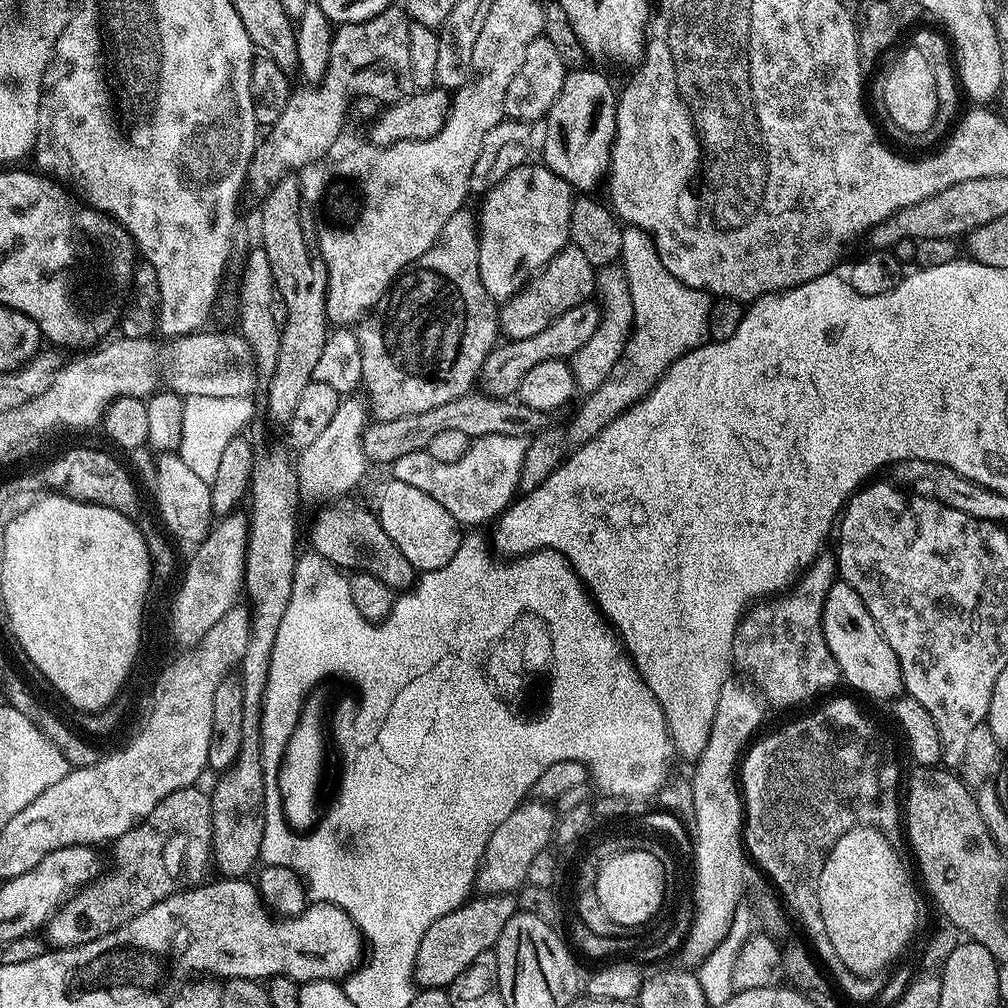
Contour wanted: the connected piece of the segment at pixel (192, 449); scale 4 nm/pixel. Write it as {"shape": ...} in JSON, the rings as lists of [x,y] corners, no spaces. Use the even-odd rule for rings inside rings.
{"shape":[[[189,396],[184,401],[182,410],[182,438],[178,454],[198,478],[209,482],[218,470],[218,461],[222,458],[222,450],[235,436],[241,435],[244,427],[252,420],[252,403],[247,396],[242,398],[202,398]]]}

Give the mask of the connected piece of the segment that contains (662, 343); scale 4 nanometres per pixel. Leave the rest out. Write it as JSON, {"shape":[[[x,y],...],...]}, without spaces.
{"shape":[[[624,228],[619,263],[630,290],[632,335],[618,362],[614,362],[614,370],[610,370],[606,382],[583,397],[580,409],[566,424],[568,442],[572,446],[593,440],[601,430],[610,426],[614,418],[618,418],[618,414],[637,404],[651,388],[655,388],[678,357],[699,348],[708,335],[708,315],[713,297],[700,288],[678,282],[678,278],[674,278],[674,274],[662,266],[654,242],[642,229]]]}

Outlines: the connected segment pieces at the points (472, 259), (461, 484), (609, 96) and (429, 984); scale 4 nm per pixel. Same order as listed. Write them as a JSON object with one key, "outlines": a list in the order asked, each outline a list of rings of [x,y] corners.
{"outlines":[[[[468,211],[455,212],[447,220],[446,226],[442,226],[442,234],[438,234],[434,246],[430,246],[430,250],[426,250],[426,254],[422,254],[422,258],[415,260],[411,268],[400,273],[386,299],[367,313],[355,329],[358,346],[362,350],[362,388],[363,391],[368,391],[366,400],[370,405],[371,415],[376,420],[393,420],[394,418],[406,418],[406,414],[422,414],[422,410],[434,410],[434,406],[446,406],[446,402],[454,402],[454,398],[469,395],[473,391],[472,383],[474,385],[477,383],[482,362],[486,362],[486,358],[491,354],[492,349],[497,347],[498,304],[497,301],[490,298],[490,294],[486,294],[486,286],[482,286],[478,216],[475,211]]],[[[486,434],[475,437],[458,462],[438,462],[438,458],[430,458],[426,450],[415,452],[394,461],[390,466],[390,476],[398,482],[406,482],[406,486],[422,490],[422,494],[430,494],[434,502],[450,510],[457,524],[480,526],[476,524],[495,521],[513,503],[520,486],[522,458],[528,456],[528,442],[527,436]]],[[[585,66],[565,75],[562,90],[558,90],[558,98],[554,98],[542,124],[543,163],[580,194],[595,193],[595,188],[605,183],[616,133],[617,89],[612,89],[602,73],[591,72],[590,68]]],[[[484,894],[479,898],[481,900],[469,899],[461,904],[459,908],[455,908],[450,914],[438,918],[438,922],[434,922],[434,926],[430,926],[430,930],[426,930],[426,934],[422,934],[414,971],[415,983],[421,989],[447,989],[448,985],[454,982],[454,978],[458,978],[458,974],[462,974],[462,970],[466,970],[466,966],[470,966],[470,962],[474,962],[474,958],[478,958],[478,954],[491,952],[495,949],[506,922],[510,922],[510,918],[515,916],[518,911],[517,897],[515,895]]]]}

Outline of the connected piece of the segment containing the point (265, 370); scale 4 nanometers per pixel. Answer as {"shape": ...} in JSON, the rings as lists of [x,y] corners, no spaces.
{"shape":[[[262,246],[244,260],[244,269],[240,272],[240,289],[236,292],[236,316],[240,319],[238,334],[250,348],[254,372],[261,381],[267,382],[274,374],[274,366],[278,366],[278,346],[280,345],[281,321],[274,318],[276,283],[274,274],[270,274],[270,258],[266,258],[266,250]]]}

